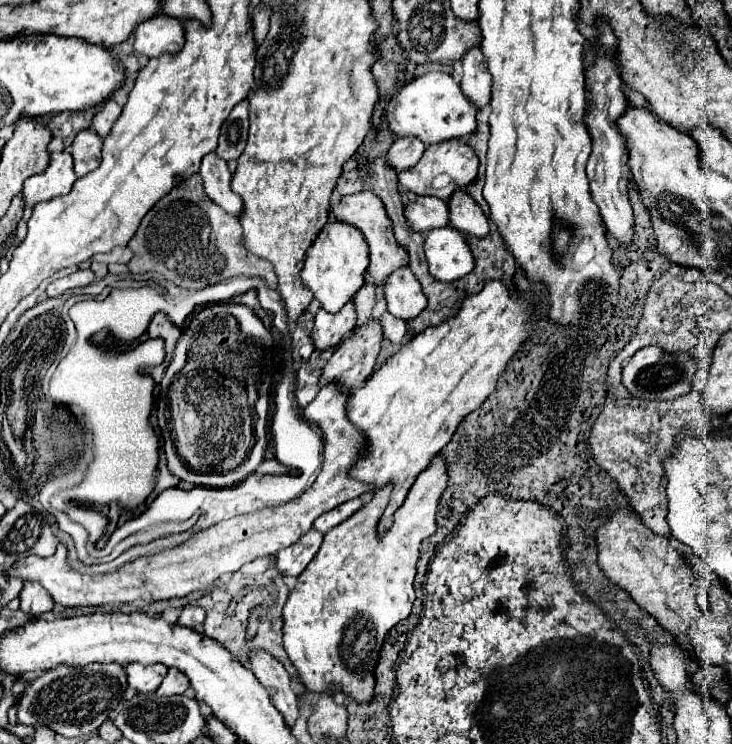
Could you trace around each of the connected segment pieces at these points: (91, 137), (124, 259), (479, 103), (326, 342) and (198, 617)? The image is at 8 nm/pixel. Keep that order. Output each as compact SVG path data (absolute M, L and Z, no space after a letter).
M83 130L73 140L73 158L75 158L75 174L81 178L95 170L101 162L101 146L103 138L93 134L93 130Z
M125 246L125 248L113 248L111 252L107 254L97 254L93 256L95 262L105 262L105 264L111 264L111 262L119 262L119 264L127 264L131 260L131 250Z
M481 48L469 50L469 54L465 54L465 58L461 62L463 62L463 82L461 82L463 94L477 108L487 106L491 102L491 78L489 78L489 70L485 66Z
M347 302L339 314L329 314L325 310L319 310L315 314L315 326L311 332L311 340L313 346L321 352L329 350L329 348L337 348L339 342L353 332L357 322L357 312L353 302Z
M185 606L183 608L183 614L179 618L179 624L181 626L187 626L187 628L193 628L195 624L201 624L205 620L205 610L199 608L199 606Z

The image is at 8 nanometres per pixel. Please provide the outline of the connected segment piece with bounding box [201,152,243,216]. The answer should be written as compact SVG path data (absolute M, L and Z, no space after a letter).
M215 152L207 154L201 160L201 176L205 182L207 196L215 204L219 204L225 212L233 216L241 216L243 200L231 190L231 172L227 168L227 162L221 160Z

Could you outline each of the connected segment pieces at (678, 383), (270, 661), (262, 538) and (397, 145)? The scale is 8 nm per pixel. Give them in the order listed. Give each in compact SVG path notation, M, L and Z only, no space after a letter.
M657 346L641 348L623 368L625 388L641 400L673 400L691 392L697 374L697 360L689 352L665 352Z
M257 650L251 654L249 664L245 664L257 680L267 688L273 706L283 714L285 724L291 728L295 720L299 718L299 706L297 706L297 692L291 686L291 678L287 670L281 666L281 662L275 662L275 658L269 658L265 650Z
M327 382L325 386L321 386L317 398L313 402L309 402L303 410L303 416L309 420L309 422L315 422L323 434L325 434L325 462L323 462L323 470L319 474L319 478L313 482L311 488L307 488L299 498L287 502L287 504L281 504L281 506L275 506L275 508L265 508L265 510L257 510L253 514L245 514L245 516L237 516L237 518L231 518L231 520L225 520L225 522L219 522L217 526L211 526L209 530L203 530L195 536L191 536L185 544L177 546L177 548L171 548L171 550L165 550L161 554L155 554L155 556L149 556L149 558L137 558L125 566L121 566L119 570L115 572L109 572L109 574L97 574L97 576L91 576L91 574L79 574L75 572L69 562L67 562L67 548L63 544L59 544L57 552L49 558L41 558L41 556L29 556L29 558L23 558L17 566L13 566L13 570L9 570L9 576L19 576L23 580L33 580L33 582L39 582L43 584L43 588L53 596L53 600L65 608L79 608L79 606L113 606L115 602L117 604L125 604L125 602L135 602L135 600L151 600L151 602L157 602L157 600L171 600L171 598L181 598L181 596L187 596L195 590L205 590L207 586L211 586L221 574L227 574L227 572L237 572L243 564L259 558L259 556L273 556L277 554L279 550L295 544L305 532L311 530L313 522L327 510L333 510L335 506L347 502L347 500L353 500L353 498L359 498L361 494L365 492L371 492L373 486L371 484L365 484L365 482L359 482L355 478L349 476L349 470L367 454L367 438L365 434L361 434L361 430L357 430L349 418L347 418L347 400L349 400L349 392L341 386L341 382Z
M413 136L395 138L385 160L395 172L405 172L405 170L411 170L421 160L423 152L425 152L425 146L417 138Z

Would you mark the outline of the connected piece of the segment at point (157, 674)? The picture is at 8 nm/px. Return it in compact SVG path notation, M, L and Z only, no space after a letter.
M129 664L127 666L127 676L129 676L129 686L133 686L137 692L153 692L159 688L161 680L167 674L165 664Z

